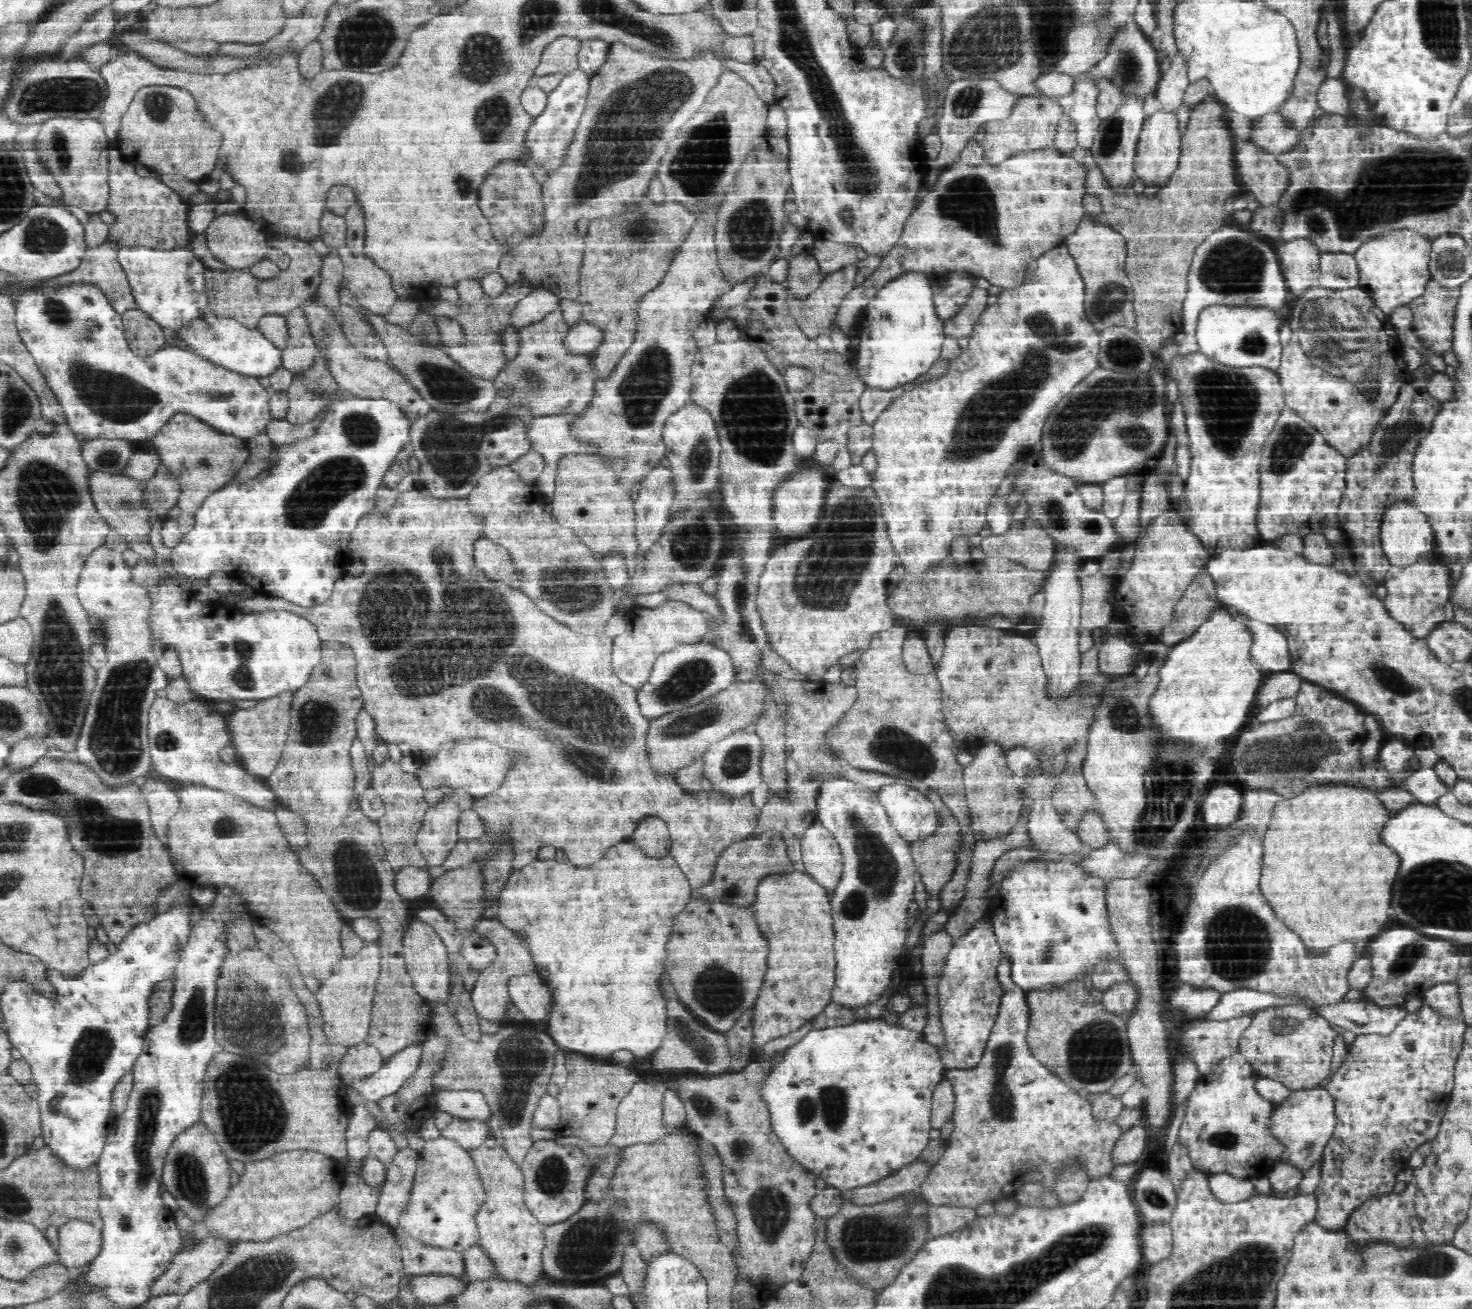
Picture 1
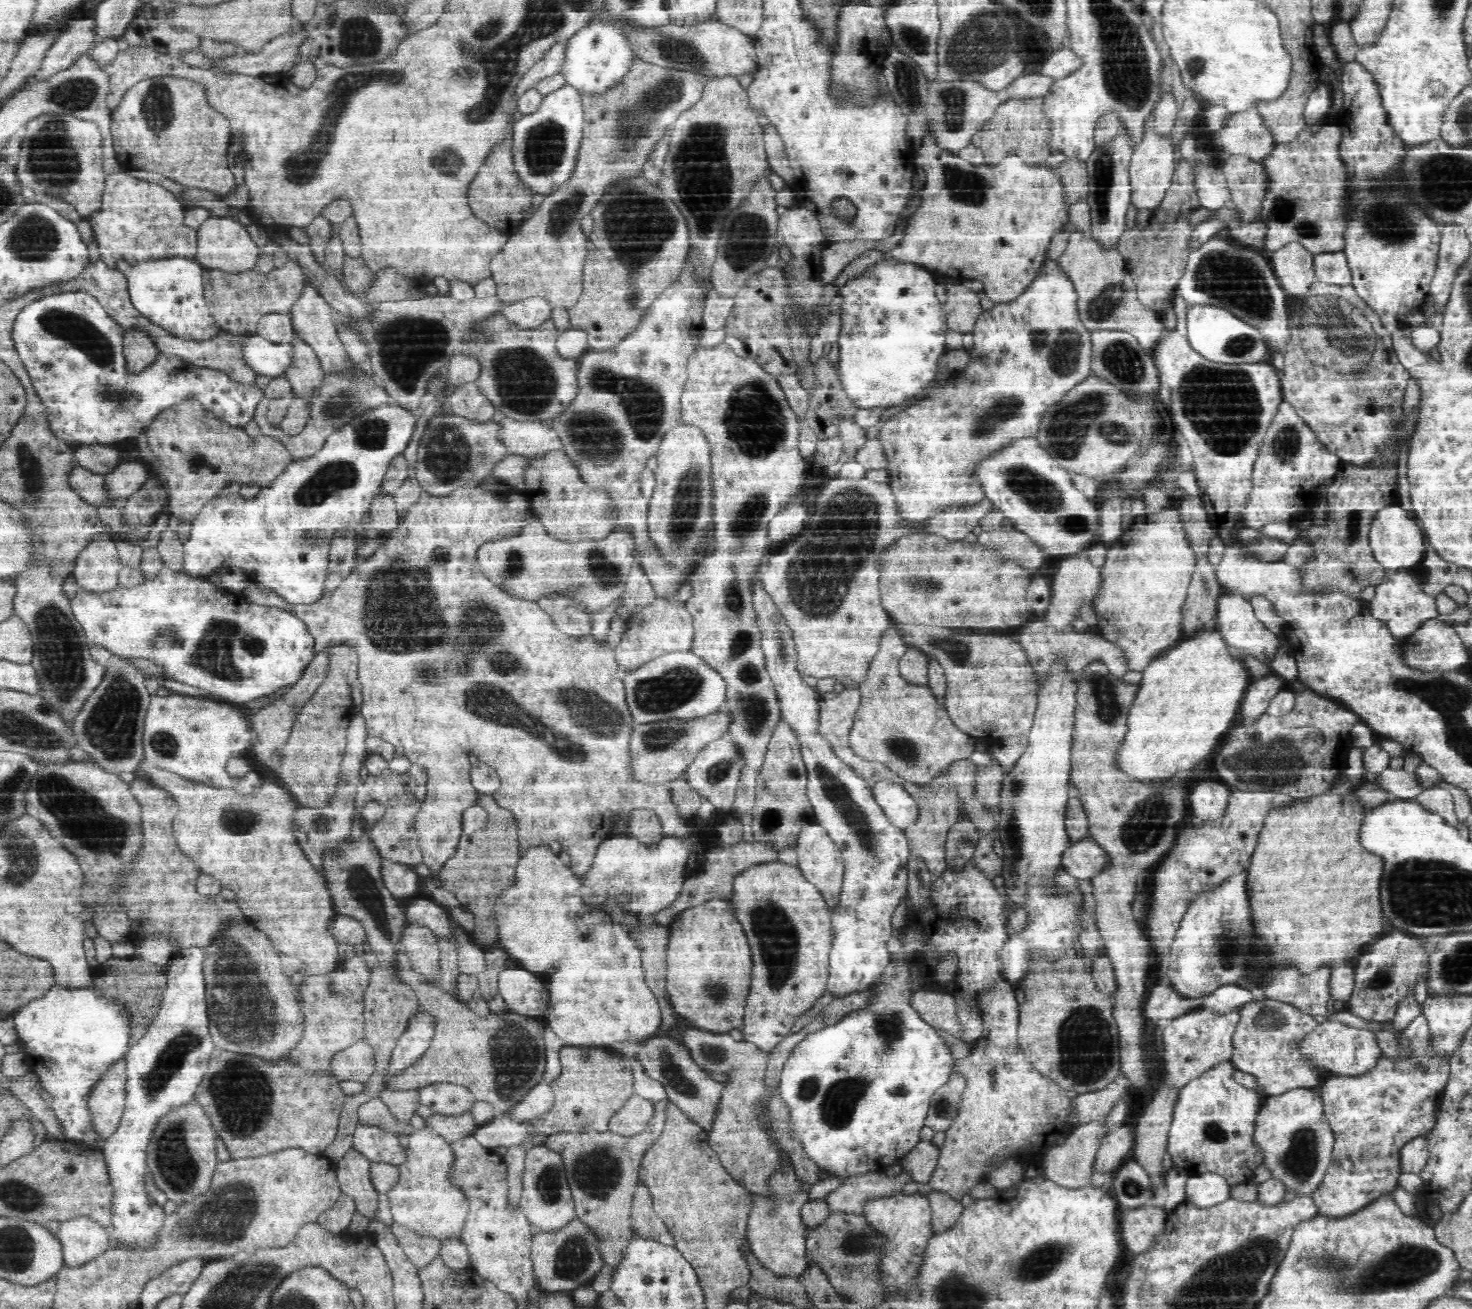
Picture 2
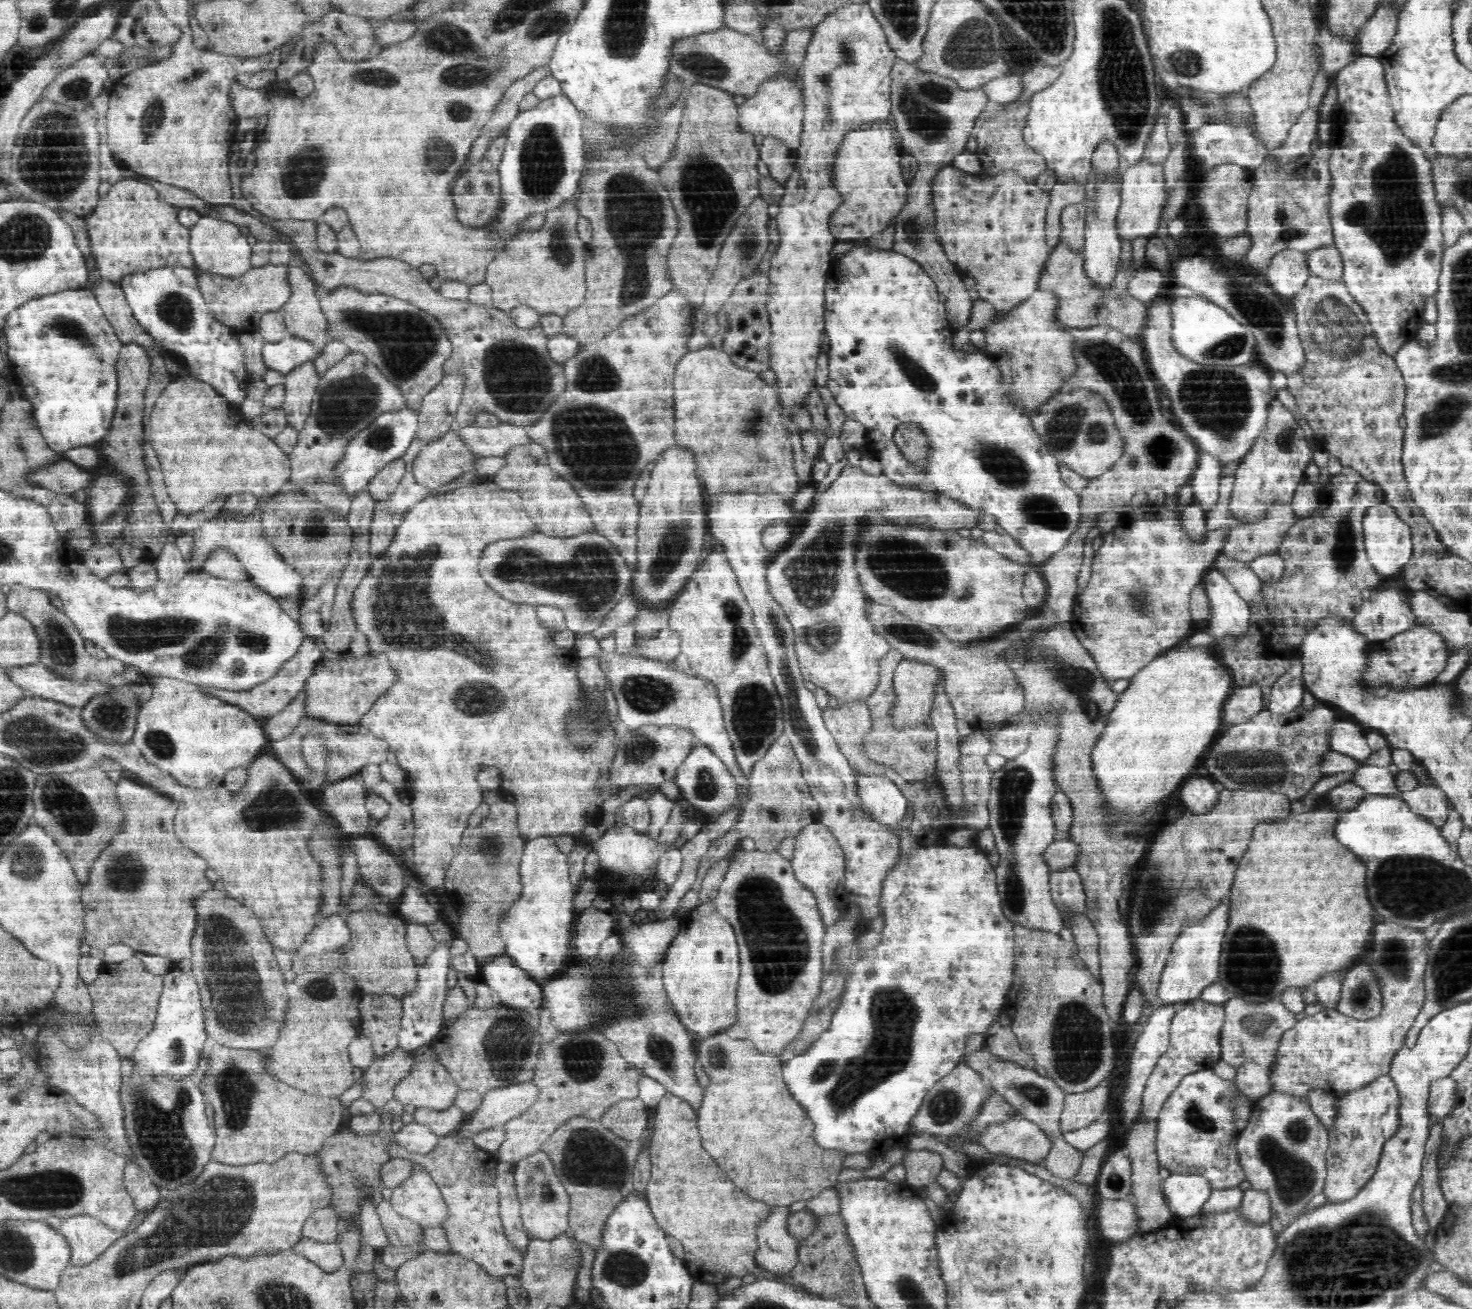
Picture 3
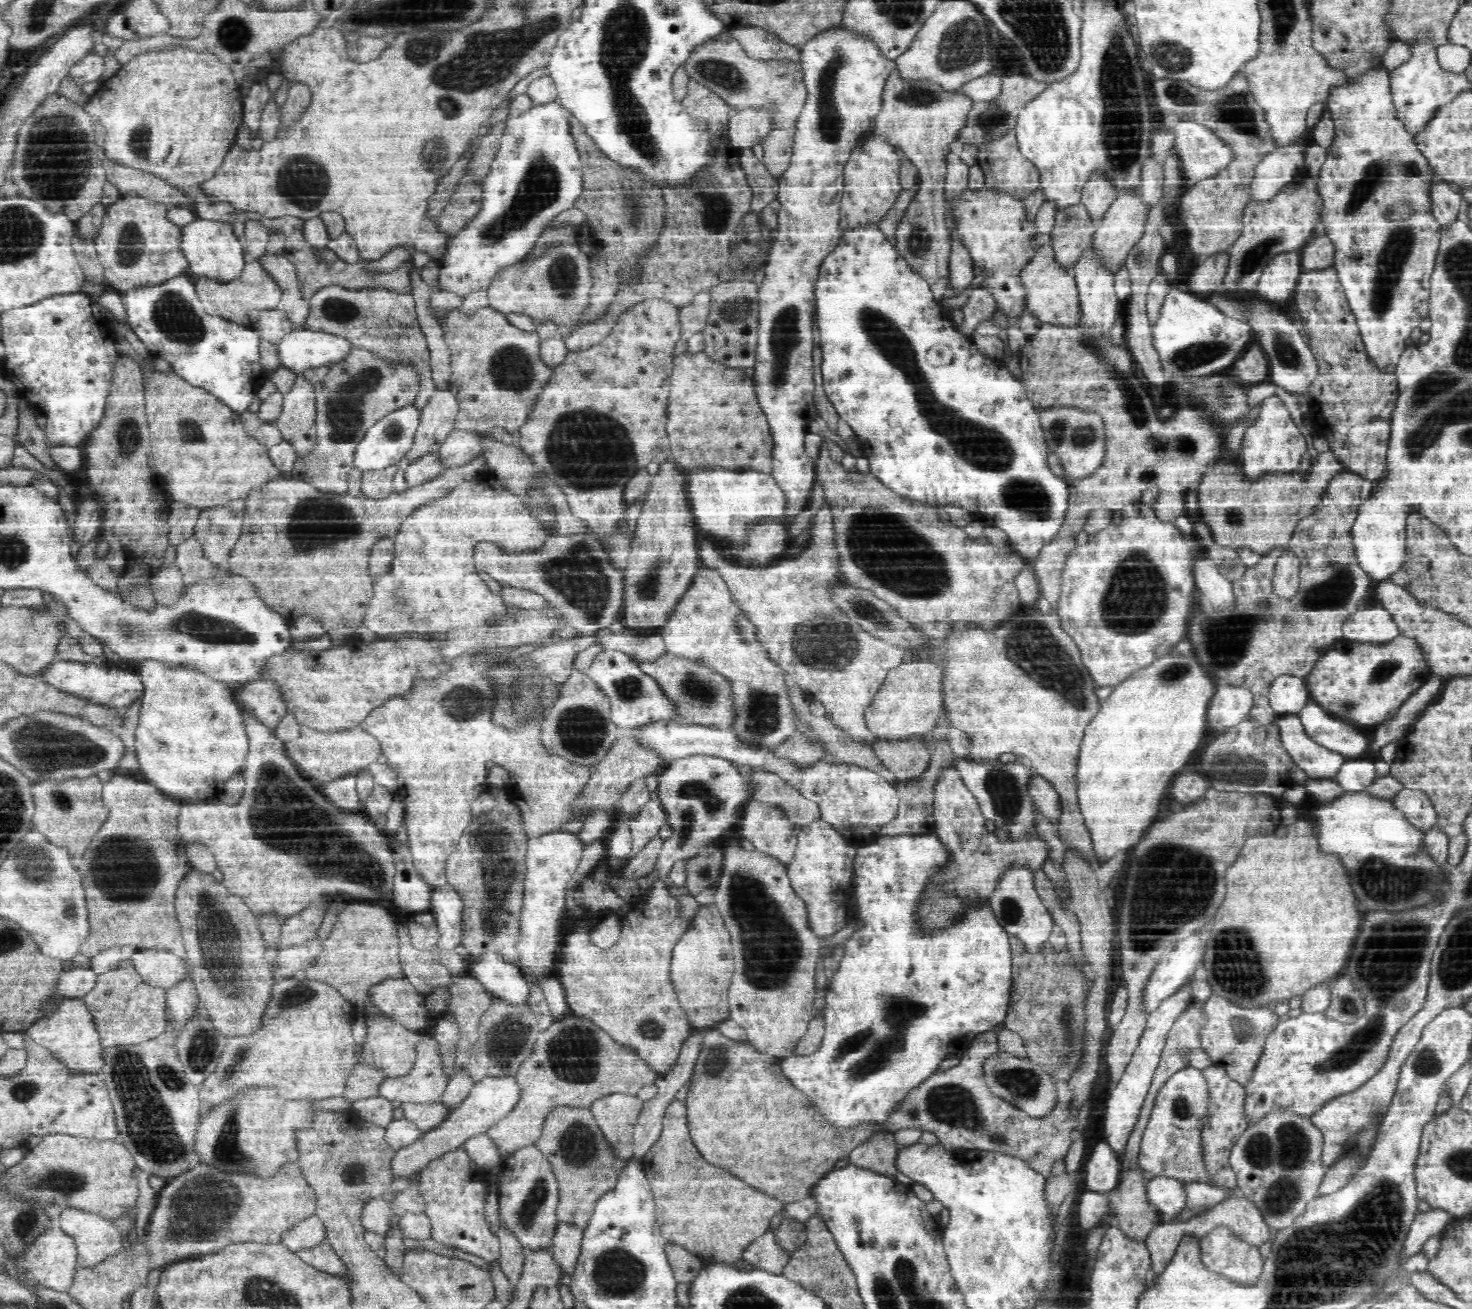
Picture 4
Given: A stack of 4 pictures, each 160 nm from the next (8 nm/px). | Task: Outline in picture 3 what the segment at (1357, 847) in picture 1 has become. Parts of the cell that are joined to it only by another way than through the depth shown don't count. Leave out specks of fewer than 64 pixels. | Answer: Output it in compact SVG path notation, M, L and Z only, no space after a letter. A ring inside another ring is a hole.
M1324 800L1310 812L1288 813L1258 823L1248 850L1242 857L1233 887L1233 916L1225 936L1220 982L1233 997L1266 1002L1288 986L1307 986L1326 973L1346 968L1363 954L1374 932L1374 908L1368 898L1368 868L1337 837L1342 810Z

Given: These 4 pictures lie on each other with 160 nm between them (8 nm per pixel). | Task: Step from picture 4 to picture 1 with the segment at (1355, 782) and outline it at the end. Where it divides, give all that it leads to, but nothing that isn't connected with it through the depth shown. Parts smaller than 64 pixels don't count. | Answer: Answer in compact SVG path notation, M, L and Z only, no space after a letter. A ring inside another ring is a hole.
M1432 766L1420 767L1406 780L1406 788L1418 798L1420 803L1437 805L1440 797L1453 792L1453 787L1442 782Z

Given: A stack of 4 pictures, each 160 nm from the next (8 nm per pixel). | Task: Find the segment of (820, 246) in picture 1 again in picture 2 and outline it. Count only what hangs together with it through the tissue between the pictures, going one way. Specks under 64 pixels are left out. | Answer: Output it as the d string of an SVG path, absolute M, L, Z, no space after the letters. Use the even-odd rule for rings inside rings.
M898 222L897 231L889 238L883 241L869 241L854 239L841 244L832 244L830 248L826 246L821 254L821 270L819 279L822 284L830 284L848 264L855 258L862 256L868 251L878 251L881 253L888 252L890 248L894 248L902 238L904 227Z

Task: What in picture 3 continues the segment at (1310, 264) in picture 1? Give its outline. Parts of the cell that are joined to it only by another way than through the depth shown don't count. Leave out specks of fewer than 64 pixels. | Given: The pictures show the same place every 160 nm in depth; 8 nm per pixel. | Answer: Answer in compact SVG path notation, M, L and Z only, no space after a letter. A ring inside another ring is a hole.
M1286 248L1271 258L1266 275L1273 289L1286 301L1297 295L1311 277L1308 254Z

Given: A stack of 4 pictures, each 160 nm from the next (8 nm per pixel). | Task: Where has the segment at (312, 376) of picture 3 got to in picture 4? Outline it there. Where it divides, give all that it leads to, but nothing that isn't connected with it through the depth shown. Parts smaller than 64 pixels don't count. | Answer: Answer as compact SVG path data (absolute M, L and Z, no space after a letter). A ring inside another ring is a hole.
M298 373L294 385L285 394L281 413L274 420L297 454L306 454L314 446L315 412L315 385Z

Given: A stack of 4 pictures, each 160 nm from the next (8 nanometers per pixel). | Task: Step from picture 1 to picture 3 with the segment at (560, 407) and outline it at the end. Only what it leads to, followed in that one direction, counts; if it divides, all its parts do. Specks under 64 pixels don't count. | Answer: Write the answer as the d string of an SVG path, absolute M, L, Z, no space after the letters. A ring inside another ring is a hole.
M261 216L261 218L266 223L281 230L292 239L294 244L299 246L299 254L309 266L310 275L317 283L318 289L333 291L339 288L351 288L364 294L378 293L396 297L415 303L422 310L431 312L436 318L439 318L452 344L452 354L445 362L445 372L450 374L454 370L463 370L467 376L459 407L455 414L457 424L461 424L462 427L472 423L472 410L487 410L495 414L500 422L532 425L542 419L543 414L553 406L554 401L566 392L568 381L564 370L565 363L556 362L551 357L548 348L550 336L544 333L544 328L540 323L530 330L522 330L513 324L508 311L500 310L491 304L474 304L469 298L461 301L444 298L439 291L430 288L428 281L422 277L416 267L398 259L381 258L366 262L331 258L326 253L322 253L317 244L319 222L316 219L276 221L265 216Z

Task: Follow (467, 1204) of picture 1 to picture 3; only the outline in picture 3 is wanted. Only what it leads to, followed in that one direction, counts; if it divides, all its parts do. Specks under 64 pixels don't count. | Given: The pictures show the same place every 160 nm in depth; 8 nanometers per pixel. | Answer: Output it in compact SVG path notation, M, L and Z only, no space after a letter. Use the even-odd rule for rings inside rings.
M418 1123L405 1125L399 1133L394 1134L406 1150L420 1154L421 1156L430 1156L438 1150L441 1137L439 1137L429 1126ZM413 1163L410 1176L393 1189L389 1203L396 1215L422 1227L442 1227L452 1218L452 1208L441 1187L421 1164Z

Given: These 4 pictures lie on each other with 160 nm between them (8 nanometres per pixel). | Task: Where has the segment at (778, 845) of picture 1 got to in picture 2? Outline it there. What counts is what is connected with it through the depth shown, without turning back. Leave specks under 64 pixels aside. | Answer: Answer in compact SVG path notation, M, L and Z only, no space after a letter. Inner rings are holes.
M742 840L728 845L726 847L717 846L706 853L701 872L696 876L688 876L685 880L682 892L678 898L664 910L657 914L657 922L662 926L669 926L673 918L687 908L698 906L712 899L722 899L730 901L735 895L735 880L738 875L741 875L745 870L753 866L781 862L778 851L769 840L762 842L744 842Z

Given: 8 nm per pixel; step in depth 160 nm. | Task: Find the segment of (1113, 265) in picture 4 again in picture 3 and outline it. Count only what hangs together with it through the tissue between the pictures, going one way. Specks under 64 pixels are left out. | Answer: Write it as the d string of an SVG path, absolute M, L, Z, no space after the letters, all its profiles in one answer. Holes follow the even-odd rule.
M1143 155L1142 158L1138 158L1136 164L1129 164L1122 177L1124 190L1122 190L1122 206L1118 215L1120 236L1131 240L1138 236L1148 237L1149 234L1156 234L1162 209L1169 196L1163 162L1150 160Z

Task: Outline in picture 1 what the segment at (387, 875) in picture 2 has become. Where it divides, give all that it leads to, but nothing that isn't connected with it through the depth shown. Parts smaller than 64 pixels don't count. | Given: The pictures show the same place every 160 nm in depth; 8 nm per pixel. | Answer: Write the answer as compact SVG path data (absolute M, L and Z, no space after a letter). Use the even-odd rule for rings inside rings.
M404 867L396 875L395 887L404 899L414 900L429 896L433 881L428 867Z

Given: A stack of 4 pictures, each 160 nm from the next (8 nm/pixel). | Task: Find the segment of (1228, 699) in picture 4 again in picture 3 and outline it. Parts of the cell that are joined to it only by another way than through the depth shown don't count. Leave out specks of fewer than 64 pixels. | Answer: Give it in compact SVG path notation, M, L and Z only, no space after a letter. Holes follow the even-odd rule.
M1259 684L1237 687L1226 702L1223 719L1226 722L1242 724L1267 708L1267 695Z

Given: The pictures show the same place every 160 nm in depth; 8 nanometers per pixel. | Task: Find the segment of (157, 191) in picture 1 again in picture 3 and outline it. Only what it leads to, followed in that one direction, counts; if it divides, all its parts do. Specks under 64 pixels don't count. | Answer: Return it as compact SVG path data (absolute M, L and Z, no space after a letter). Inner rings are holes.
M123 178L112 184L110 191L99 198L94 210L85 217L90 252L101 276L121 280L126 272L142 272L166 264L194 266L190 250L191 228L180 224L180 209L166 202L144 181Z

